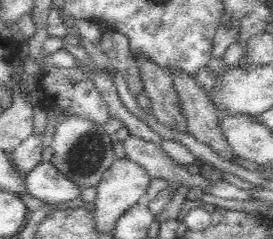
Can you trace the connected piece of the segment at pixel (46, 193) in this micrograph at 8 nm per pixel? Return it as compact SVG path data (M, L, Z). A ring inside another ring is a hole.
M43 161L24 176L24 185L28 195L41 200L45 205L72 201L81 194L72 180L59 174L51 163Z

